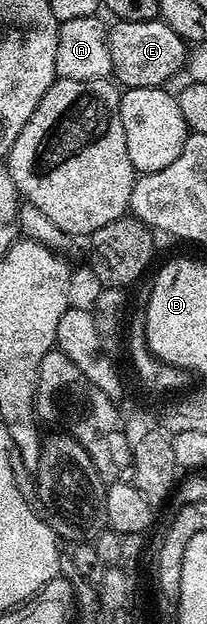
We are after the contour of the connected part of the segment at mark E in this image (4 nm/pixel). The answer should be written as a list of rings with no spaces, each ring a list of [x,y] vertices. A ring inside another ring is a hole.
[[[114,21],[108,27],[111,48],[112,77],[122,87],[134,90],[148,86],[164,87],[187,66],[187,43],[163,21],[131,24]]]

